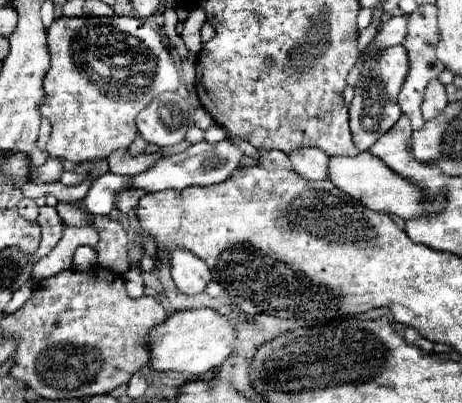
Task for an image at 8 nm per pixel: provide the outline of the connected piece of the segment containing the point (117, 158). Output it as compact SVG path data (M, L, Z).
M116 150L110 156L110 170L116 174L140 174L150 168L158 160L156 154L140 154L132 156L128 150Z

